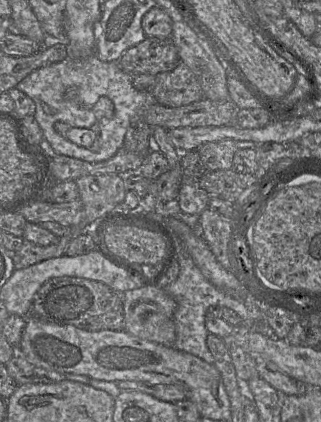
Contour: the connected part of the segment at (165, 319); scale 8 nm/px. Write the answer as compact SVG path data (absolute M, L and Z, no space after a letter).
M142 285L138 289L119 294L122 295L124 308L124 331L143 340L175 348L174 311L176 303L163 288Z

